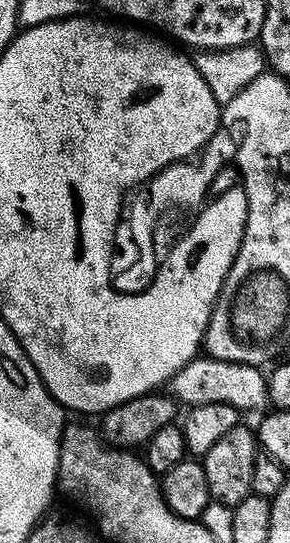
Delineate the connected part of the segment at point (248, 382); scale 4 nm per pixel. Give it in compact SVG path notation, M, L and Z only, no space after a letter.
M196 355L192 361L185 363L185 367L178 369L170 379L169 393L183 407L205 403L229 403L229 407L246 411L263 408L266 410L269 405L267 378L262 368L222 361L210 355Z

